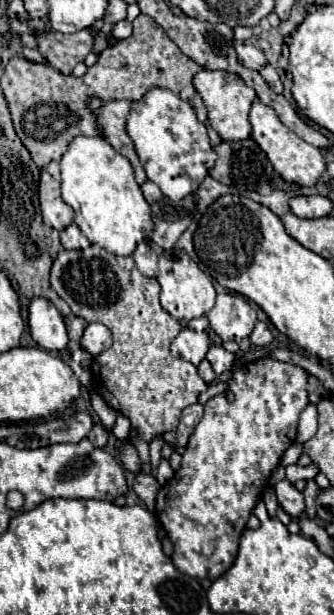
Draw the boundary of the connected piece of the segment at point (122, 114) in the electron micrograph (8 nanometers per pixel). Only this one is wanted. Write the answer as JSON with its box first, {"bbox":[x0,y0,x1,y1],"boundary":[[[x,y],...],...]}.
{"bbox":[90,97,148,185],"boundary":[[[92,97],[90,99],[90,109],[94,111],[96,119],[98,119],[98,125],[102,129],[102,135],[104,139],[118,151],[122,153],[124,157],[130,159],[132,167],[134,167],[134,173],[136,173],[136,181],[140,185],[144,185],[148,181],[146,173],[144,173],[144,167],[136,155],[136,149],[134,149],[134,143],[132,139],[128,137],[126,133],[126,119],[128,119],[128,113],[130,113],[130,101],[110,101],[110,103],[102,103],[100,99]]]}

